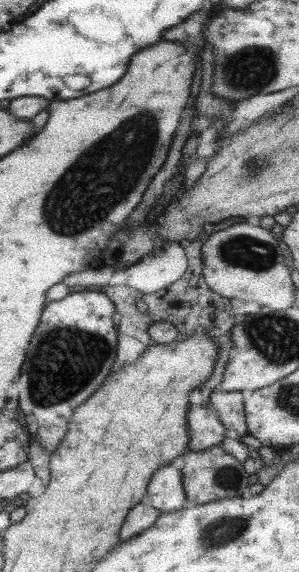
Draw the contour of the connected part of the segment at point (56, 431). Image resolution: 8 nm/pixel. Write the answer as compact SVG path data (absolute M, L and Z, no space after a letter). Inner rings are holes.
M94 288L74 292L58 301L45 303L38 327L28 345L30 357L16 379L18 407L28 435L48 454L57 449L66 434L72 409L92 395L105 380L116 357L117 338L112 313L114 304ZM42 395L42 397L34 397Z

